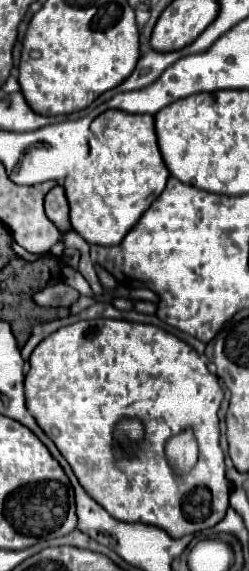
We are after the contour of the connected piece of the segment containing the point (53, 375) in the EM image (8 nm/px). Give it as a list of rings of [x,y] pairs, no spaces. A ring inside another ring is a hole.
[[[94,319],[94,321],[112,321],[112,323],[88,323],[88,321],[76,321],[72,325],[66,325],[52,335],[48,335],[44,341],[38,343],[38,347],[30,355],[30,371],[26,375],[26,407],[32,413],[32,417],[38,421],[38,425],[44,429],[44,433],[56,443],[60,453],[66,457],[66,461],[72,465],[80,485],[86,489],[86,493],[98,501],[114,519],[124,521],[124,523],[146,523],[146,525],[156,525],[164,529],[172,537],[184,537],[188,533],[198,533],[204,529],[214,527],[228,509],[228,479],[226,479],[226,467],[224,467],[224,453],[220,449],[220,421],[218,421],[218,409],[224,399],[224,393],[220,389],[220,381],[214,373],[208,371],[206,363],[202,357],[184,341],[180,341],[176,335],[156,327],[156,325],[144,325],[144,323],[132,323],[132,321],[116,321],[116,319]],[[122,419],[138,419],[144,425],[144,435],[142,439],[118,439],[116,437],[116,425]],[[182,431],[192,431],[196,441],[198,441],[198,461],[196,465],[186,473],[178,475],[172,467],[170,461],[166,459],[166,443],[170,437],[182,433]],[[114,445],[124,447],[130,451],[128,457],[116,457],[114,455]]]

